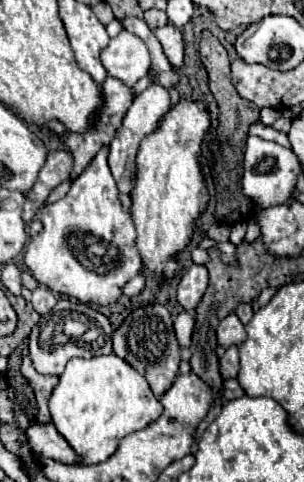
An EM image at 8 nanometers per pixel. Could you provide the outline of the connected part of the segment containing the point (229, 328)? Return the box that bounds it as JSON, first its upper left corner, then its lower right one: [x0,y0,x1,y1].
[217,312,245,348]

